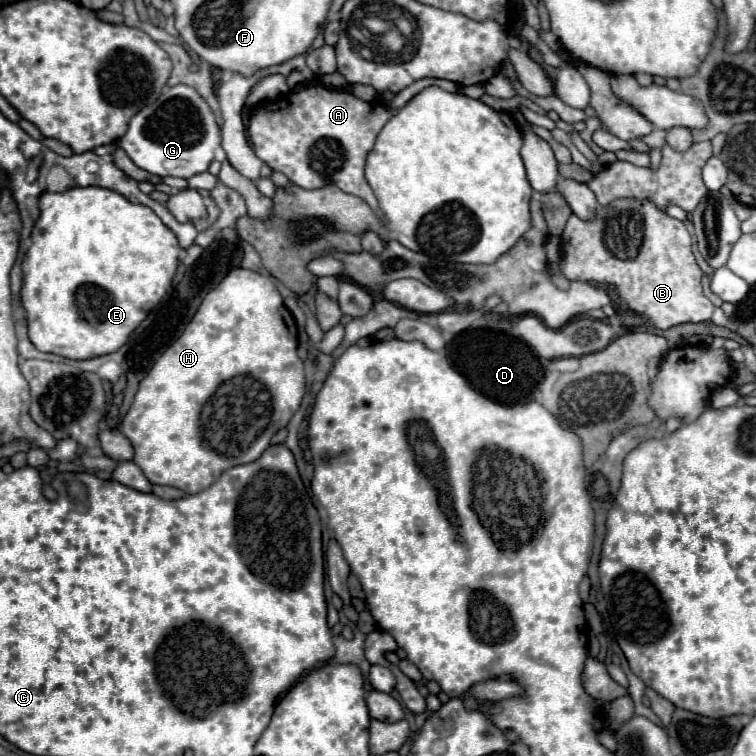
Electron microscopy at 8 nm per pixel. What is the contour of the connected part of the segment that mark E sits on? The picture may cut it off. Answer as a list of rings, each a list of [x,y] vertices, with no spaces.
[[[75,186],[65,192],[43,192],[39,198],[39,208],[41,208],[41,216],[33,228],[33,234],[31,234],[33,244],[27,250],[25,260],[22,260],[21,264],[23,272],[21,303],[27,312],[29,340],[41,352],[51,352],[51,354],[71,358],[71,360],[87,360],[87,358],[117,352],[129,340],[133,330],[147,318],[147,312],[155,304],[159,304],[159,300],[165,296],[167,288],[171,286],[171,280],[173,280],[175,270],[179,266],[179,250],[181,250],[175,234],[157,218],[157,214],[151,208],[147,208],[143,204],[133,204],[125,196],[121,196],[119,192],[107,190],[107,188],[97,188],[97,186],[87,186],[87,188]]]

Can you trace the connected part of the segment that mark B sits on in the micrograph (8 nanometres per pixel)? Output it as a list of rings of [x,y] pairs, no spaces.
[[[615,200],[607,206],[599,206],[597,216],[589,222],[579,220],[575,214],[567,220],[561,234],[563,240],[563,274],[569,280],[581,280],[587,284],[607,286],[637,314],[649,320],[651,328],[671,328],[683,322],[707,322],[713,316],[715,306],[703,294],[703,272],[691,252],[691,236],[681,220],[675,220],[655,208],[649,200]]]

